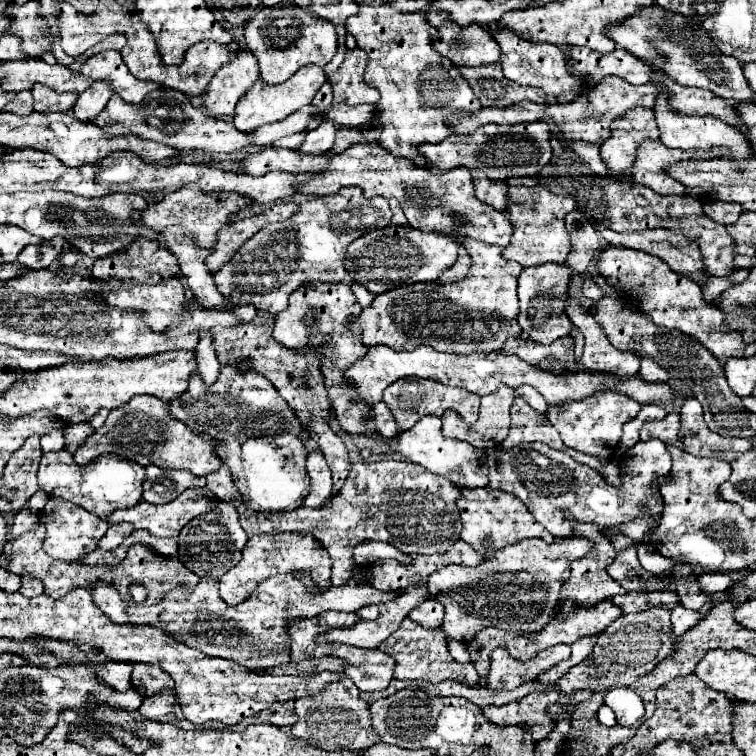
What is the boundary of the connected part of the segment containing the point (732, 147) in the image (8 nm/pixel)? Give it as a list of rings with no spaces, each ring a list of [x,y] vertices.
[[[665,91],[659,93],[657,107],[655,107],[655,121],[661,131],[661,141],[667,147],[683,149],[683,151],[711,151],[713,147],[721,147],[721,149],[729,149],[733,161],[749,161],[753,157],[753,151],[739,129],[735,129],[715,117],[687,117],[687,115],[671,111],[667,105],[667,99],[665,99]]]

